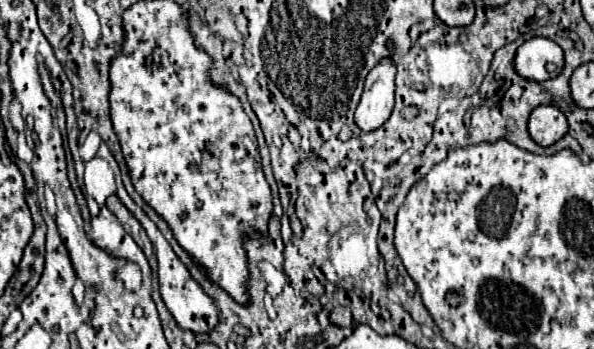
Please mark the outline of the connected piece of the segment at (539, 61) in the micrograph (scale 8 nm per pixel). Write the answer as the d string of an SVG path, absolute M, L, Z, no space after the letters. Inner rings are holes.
M531 38L523 42L515 56L515 70L529 80L543 82L557 78L563 70L563 50L549 38Z

